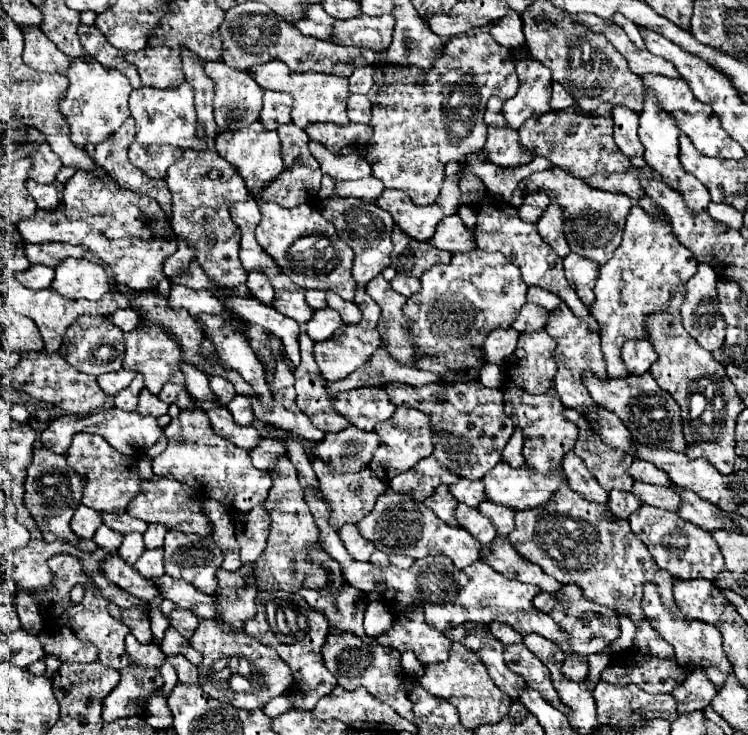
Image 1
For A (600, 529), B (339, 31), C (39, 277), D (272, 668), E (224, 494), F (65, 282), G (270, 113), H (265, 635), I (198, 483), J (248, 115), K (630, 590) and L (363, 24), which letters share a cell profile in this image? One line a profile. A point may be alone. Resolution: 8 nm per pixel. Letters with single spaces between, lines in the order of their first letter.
A K
B L
C
D
E I
F
G
H
J

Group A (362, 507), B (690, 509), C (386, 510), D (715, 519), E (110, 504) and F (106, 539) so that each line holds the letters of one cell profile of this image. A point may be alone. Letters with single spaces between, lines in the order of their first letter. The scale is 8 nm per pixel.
A
B D
C
E
F

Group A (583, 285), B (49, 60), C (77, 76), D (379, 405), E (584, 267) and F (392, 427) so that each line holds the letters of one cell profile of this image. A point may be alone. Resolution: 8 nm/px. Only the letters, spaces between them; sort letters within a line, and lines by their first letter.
A E
B
C
D
F

